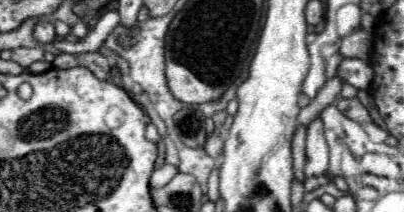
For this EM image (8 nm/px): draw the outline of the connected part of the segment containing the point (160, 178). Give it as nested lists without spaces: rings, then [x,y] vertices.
[[[165,163],[163,167],[159,167],[159,169],[153,171],[153,175],[151,175],[151,187],[153,187],[153,189],[161,189],[161,187],[167,185],[167,181],[171,181],[171,177],[175,177],[177,173],[179,173],[177,167]]]

